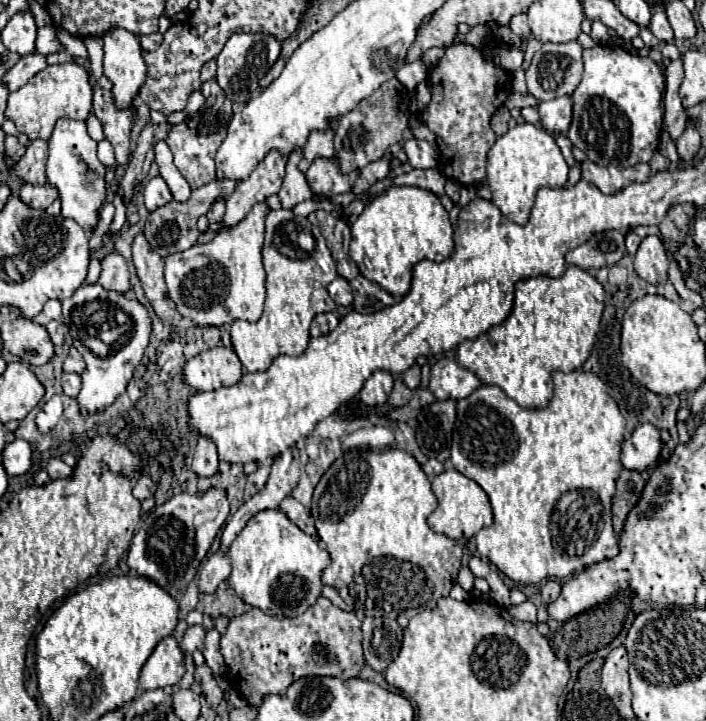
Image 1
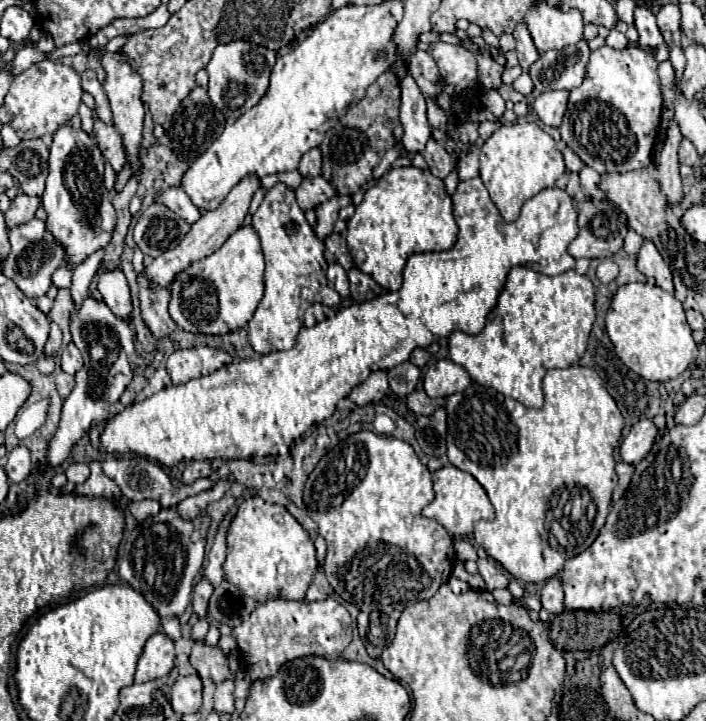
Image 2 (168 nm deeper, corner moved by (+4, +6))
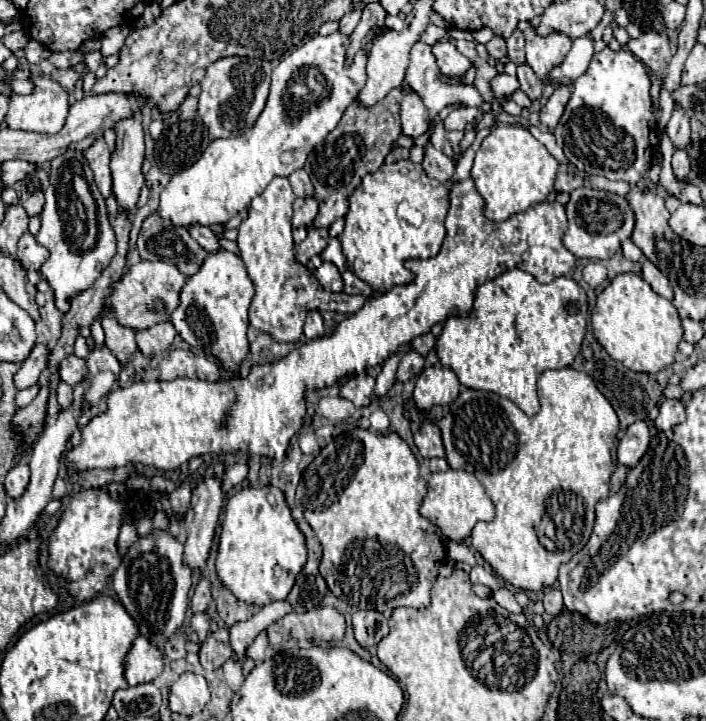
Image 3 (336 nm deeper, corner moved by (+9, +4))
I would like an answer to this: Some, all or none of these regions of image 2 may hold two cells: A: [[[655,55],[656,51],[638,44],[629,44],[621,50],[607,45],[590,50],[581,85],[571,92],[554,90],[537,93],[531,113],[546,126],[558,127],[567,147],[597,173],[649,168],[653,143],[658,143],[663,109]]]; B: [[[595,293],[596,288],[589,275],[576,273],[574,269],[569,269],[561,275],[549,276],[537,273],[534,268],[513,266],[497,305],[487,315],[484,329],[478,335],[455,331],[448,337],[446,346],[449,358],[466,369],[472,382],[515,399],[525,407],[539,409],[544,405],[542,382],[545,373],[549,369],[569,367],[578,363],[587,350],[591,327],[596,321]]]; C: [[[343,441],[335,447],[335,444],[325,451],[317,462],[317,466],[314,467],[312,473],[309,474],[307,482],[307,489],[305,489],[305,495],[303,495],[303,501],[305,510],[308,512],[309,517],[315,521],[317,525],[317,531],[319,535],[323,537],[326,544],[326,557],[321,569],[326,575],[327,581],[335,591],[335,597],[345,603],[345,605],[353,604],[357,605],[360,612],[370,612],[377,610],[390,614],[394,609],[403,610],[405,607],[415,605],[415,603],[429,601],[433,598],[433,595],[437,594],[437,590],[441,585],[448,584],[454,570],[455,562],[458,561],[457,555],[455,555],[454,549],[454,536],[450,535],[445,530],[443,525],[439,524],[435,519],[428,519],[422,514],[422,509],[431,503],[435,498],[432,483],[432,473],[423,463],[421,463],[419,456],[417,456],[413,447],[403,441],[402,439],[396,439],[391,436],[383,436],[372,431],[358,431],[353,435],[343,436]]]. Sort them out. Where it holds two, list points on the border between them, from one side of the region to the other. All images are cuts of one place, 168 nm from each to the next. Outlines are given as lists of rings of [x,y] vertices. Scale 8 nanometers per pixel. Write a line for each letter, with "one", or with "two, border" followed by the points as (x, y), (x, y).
A: two, border (570, 92), (567, 106), (558, 128)
B: one
C: one

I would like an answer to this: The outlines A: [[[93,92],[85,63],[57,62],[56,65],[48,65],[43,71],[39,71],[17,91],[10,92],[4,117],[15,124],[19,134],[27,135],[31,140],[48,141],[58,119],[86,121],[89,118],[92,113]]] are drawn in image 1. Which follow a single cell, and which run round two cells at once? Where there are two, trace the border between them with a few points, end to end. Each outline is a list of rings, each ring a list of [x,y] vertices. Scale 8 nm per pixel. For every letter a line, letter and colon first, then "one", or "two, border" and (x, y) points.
A: one

